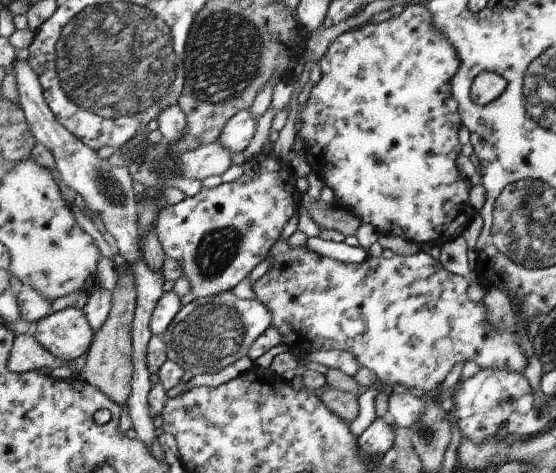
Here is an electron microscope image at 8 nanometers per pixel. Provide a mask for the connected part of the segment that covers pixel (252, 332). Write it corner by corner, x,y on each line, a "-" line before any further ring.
234,290
210,298
198,297
182,305
162,334
167,360
178,363
190,377
218,372
246,356
252,343
272,324
271,310
256,298
241,298

